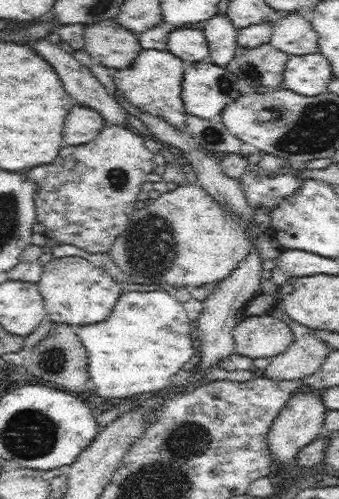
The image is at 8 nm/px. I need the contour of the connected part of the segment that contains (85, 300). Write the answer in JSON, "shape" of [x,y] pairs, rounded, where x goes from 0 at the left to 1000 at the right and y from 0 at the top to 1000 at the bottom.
{"shape":[[[230,513],[153,517],[130,531],[112,577],[130,599],[139,639],[165,649],[215,655],[310,643],[342,603],[357,595],[357,575],[339,557],[280,535],[271,525]]]}

